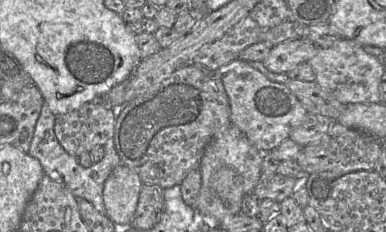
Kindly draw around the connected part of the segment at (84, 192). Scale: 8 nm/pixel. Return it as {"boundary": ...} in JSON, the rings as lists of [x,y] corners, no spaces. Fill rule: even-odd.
{"boundary":[[[44,103],[36,122],[28,154],[39,160],[45,175],[49,175],[54,180],[63,181],[76,199],[87,200],[99,213],[106,215],[103,201],[104,183],[114,168],[122,164],[113,139],[108,140],[104,145],[105,153],[102,160],[89,168],[84,168],[80,165],[78,158],[69,155],[58,142],[54,133],[55,120],[55,115],[50,111],[48,105]]]}

